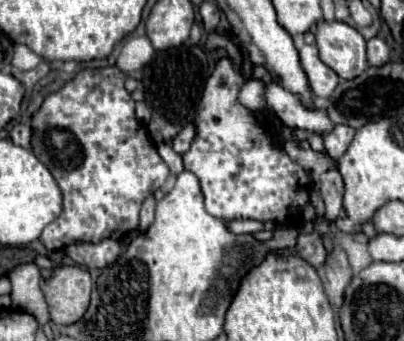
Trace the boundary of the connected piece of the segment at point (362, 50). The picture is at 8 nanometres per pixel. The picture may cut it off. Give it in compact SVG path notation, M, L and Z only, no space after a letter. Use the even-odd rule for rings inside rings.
M320 20L316 24L316 46L320 60L344 80L358 78L368 68L366 40L356 28L344 22L326 24Z

